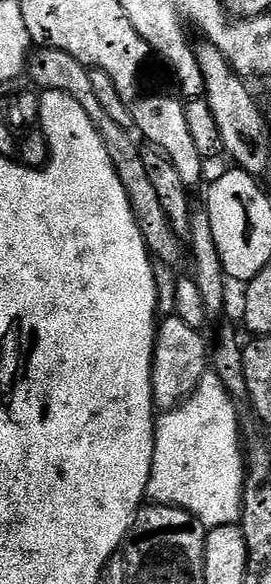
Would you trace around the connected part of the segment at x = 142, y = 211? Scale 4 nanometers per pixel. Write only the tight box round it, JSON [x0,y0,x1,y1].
[28,47,184,270]

